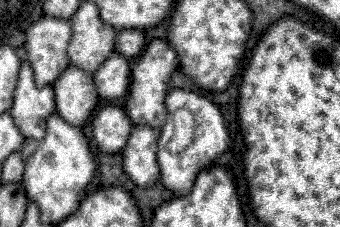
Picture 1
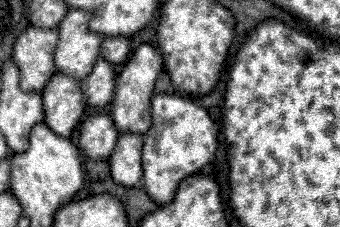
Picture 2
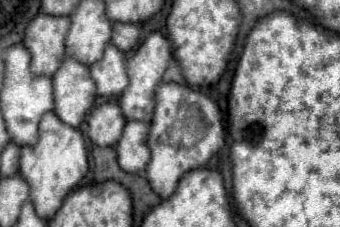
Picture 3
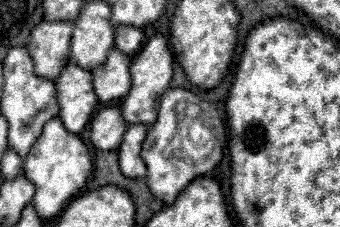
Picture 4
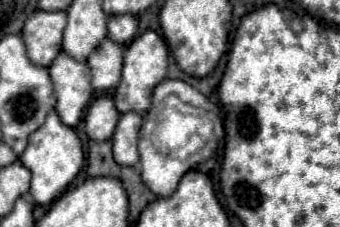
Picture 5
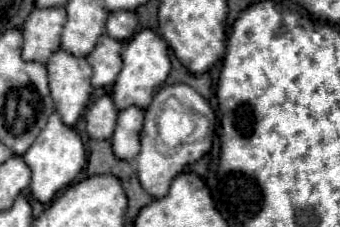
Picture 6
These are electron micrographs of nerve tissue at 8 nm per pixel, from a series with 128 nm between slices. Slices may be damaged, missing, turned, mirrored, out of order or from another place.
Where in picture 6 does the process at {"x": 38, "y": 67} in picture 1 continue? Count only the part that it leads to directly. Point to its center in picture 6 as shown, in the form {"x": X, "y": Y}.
{"x": 42, "y": 32}

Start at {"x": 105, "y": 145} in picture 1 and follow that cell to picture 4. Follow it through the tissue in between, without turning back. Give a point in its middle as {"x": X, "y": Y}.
{"x": 108, "y": 128}

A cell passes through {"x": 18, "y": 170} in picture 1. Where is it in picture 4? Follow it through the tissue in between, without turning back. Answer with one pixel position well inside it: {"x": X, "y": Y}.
{"x": 11, "y": 164}

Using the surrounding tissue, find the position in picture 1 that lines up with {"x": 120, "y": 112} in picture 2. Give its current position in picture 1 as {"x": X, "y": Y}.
{"x": 131, "y": 103}

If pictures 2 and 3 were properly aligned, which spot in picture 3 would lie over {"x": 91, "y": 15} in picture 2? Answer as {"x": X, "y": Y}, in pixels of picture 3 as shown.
{"x": 104, "y": 5}

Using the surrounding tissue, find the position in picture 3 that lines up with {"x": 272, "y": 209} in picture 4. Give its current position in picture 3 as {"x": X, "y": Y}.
{"x": 268, "y": 201}

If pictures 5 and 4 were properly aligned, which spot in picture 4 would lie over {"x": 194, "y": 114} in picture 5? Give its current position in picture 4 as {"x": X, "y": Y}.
{"x": 199, "y": 122}

